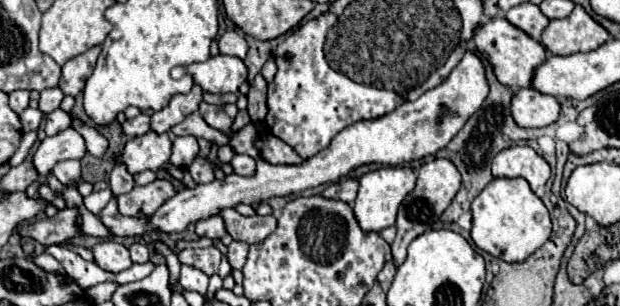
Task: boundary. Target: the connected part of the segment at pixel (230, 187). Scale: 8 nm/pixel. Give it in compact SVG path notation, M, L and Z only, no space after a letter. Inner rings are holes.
M467 51L459 65L453 69L453 73L441 85L423 93L417 101L405 101L393 113L387 113L373 121L357 121L357 125L345 127L341 133L337 133L337 137L333 137L327 149L323 149L321 153L317 153L301 165L271 165L267 161L261 161L255 149L257 127L255 123L249 123L231 137L231 149L235 153L247 153L257 161L255 175L227 175L223 181L215 179L211 183L197 185L195 189L183 189L175 193L169 201L165 201L165 205L161 205L161 209L157 209L157 213L153 213L153 217L147 221L139 217L121 215L115 199L111 199L105 205L105 209L99 211L97 217L109 229L111 237L141 237L149 231L179 233L185 231L191 223L217 215L221 209L229 209L239 203L263 203L271 197L285 197L289 193L299 193L303 189L317 187L319 183L335 183L361 165L405 165L443 149L459 133L465 121L481 107L487 93L489 85L485 79L483 63L473 51Z

